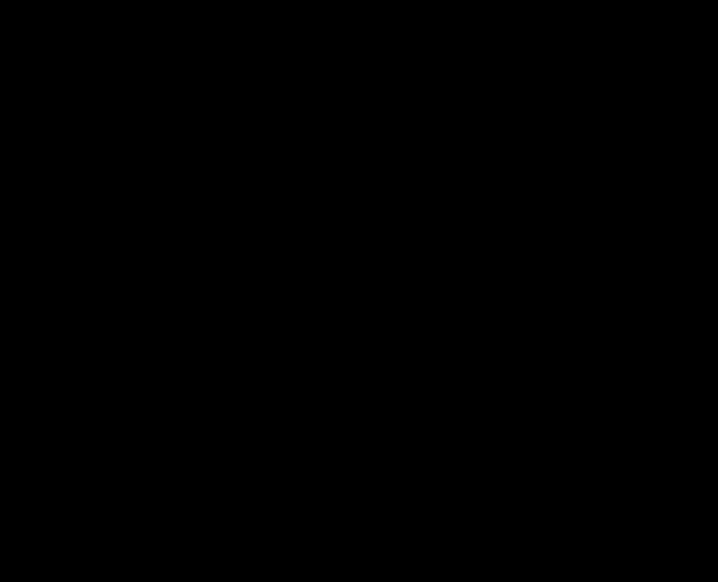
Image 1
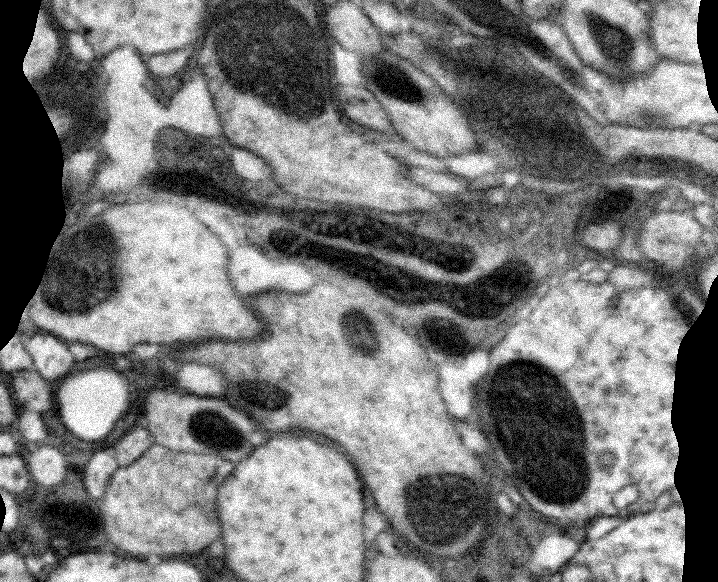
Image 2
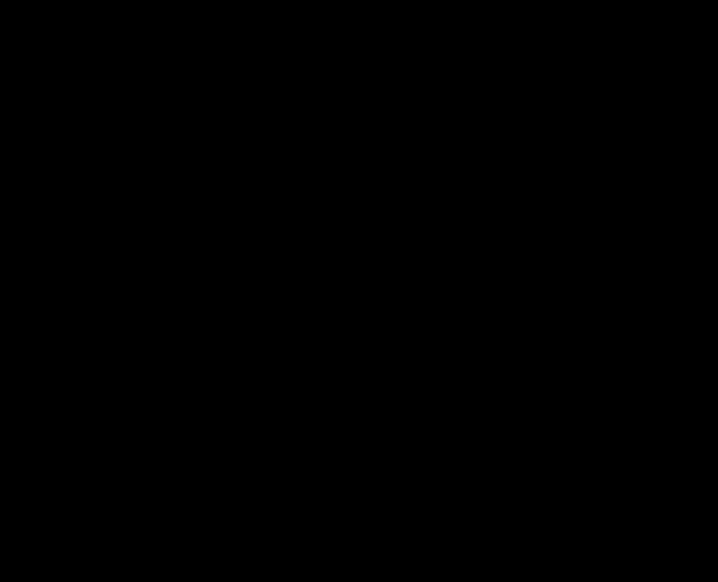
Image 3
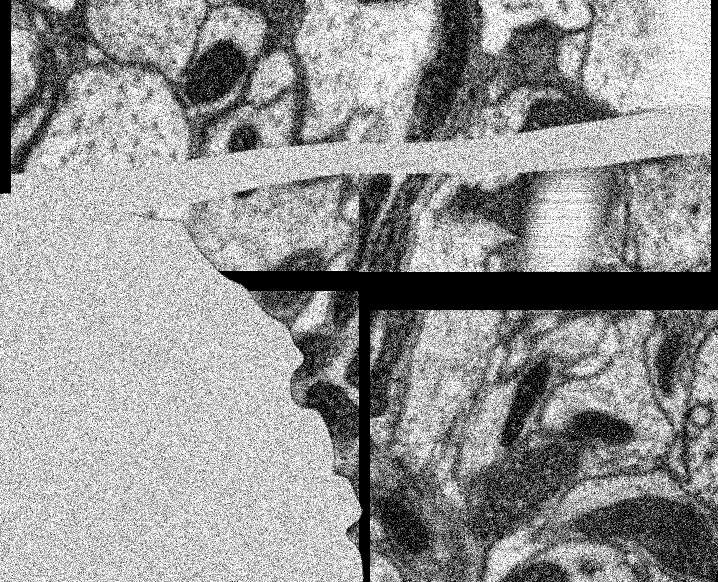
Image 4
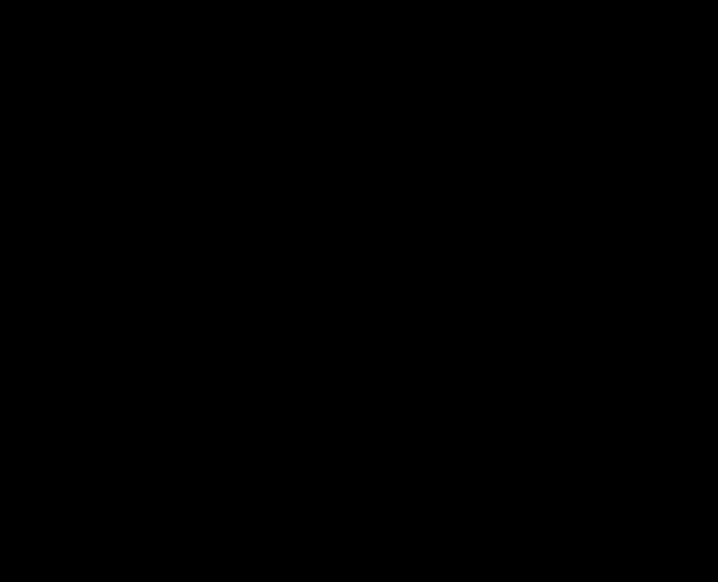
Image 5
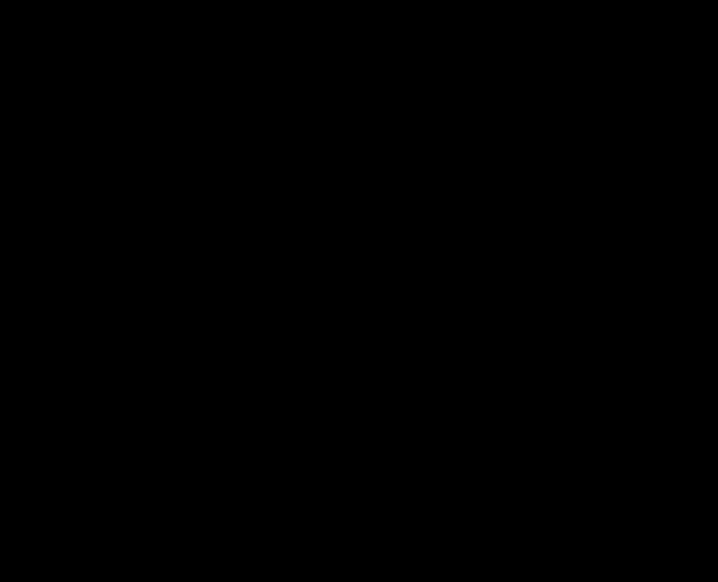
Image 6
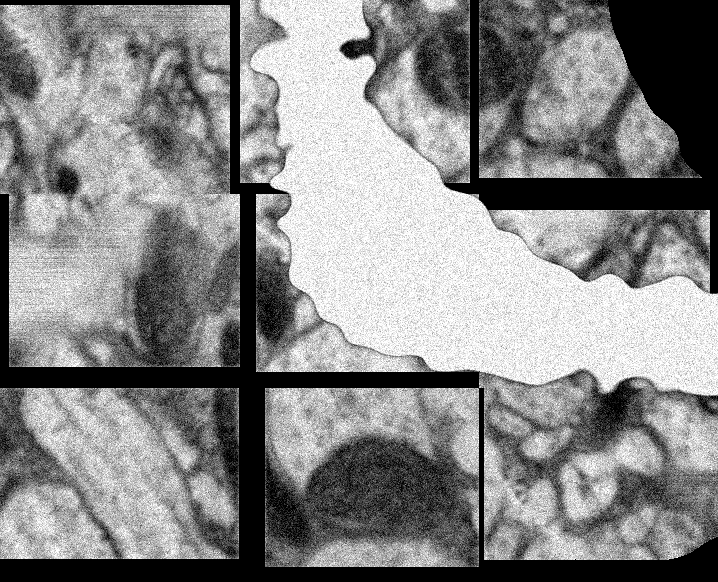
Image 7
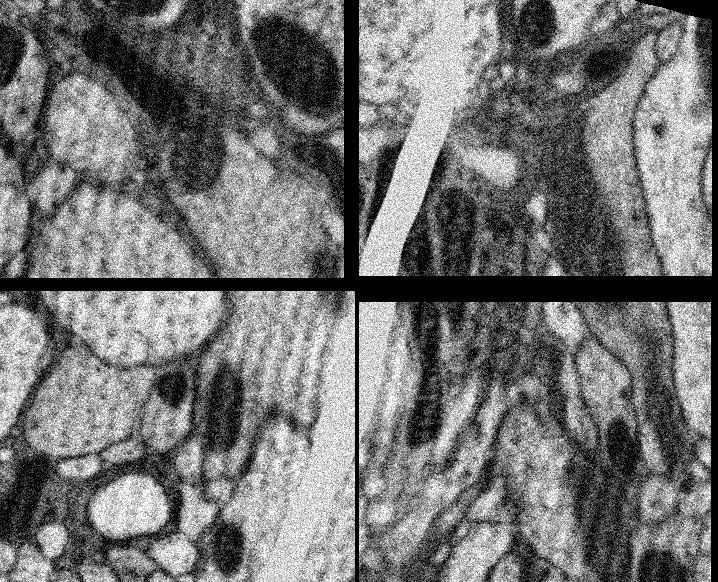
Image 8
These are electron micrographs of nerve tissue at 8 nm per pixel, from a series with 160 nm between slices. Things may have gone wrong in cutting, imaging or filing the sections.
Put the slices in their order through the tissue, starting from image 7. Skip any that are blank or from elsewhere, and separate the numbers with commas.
7, 4, 2, 8

